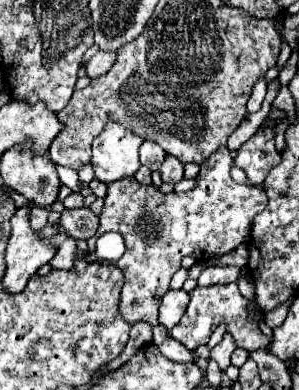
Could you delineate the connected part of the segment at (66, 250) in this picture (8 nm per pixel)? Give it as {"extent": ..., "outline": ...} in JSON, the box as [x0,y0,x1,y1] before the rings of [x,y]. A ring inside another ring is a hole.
{"extent":[45,234,77,268],"outline":[[[57,234],[53,238],[47,238],[45,244],[55,248],[55,256],[51,258],[51,268],[73,268],[73,260],[75,260],[75,252],[77,252],[77,244],[73,238],[65,236],[65,234]]]}

